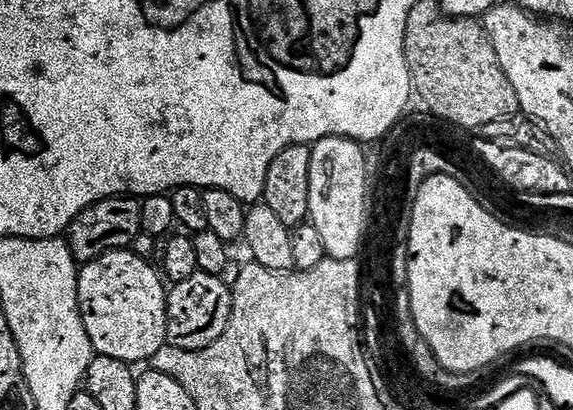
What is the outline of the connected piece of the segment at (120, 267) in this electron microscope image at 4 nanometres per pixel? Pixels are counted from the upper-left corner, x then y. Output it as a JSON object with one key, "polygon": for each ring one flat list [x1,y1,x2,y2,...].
{"polygon":[[131,249,112,250,87,263,78,274,78,300,93,351,102,358,137,364,147,363,166,345,168,299,157,267,132,253]]}

